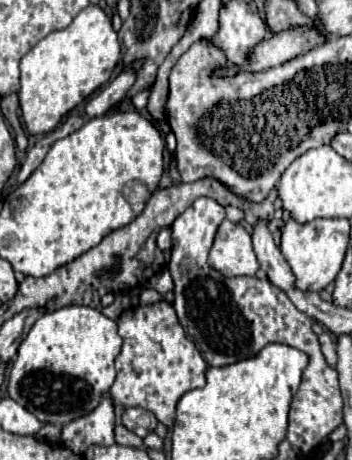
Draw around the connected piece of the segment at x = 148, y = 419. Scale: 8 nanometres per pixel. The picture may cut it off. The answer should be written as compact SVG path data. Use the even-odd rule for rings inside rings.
M130 407L130 409L126 409L124 415L122 415L122 425L124 425L128 431L136 433L138 437L146 437L148 433L152 433L152 431L156 429L158 421L156 421L154 413L146 411L146 409L142 409L142 407Z

